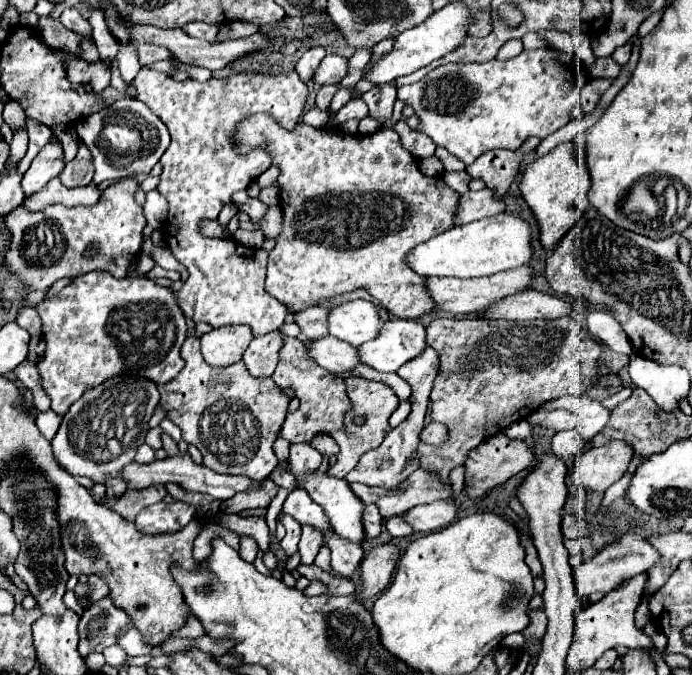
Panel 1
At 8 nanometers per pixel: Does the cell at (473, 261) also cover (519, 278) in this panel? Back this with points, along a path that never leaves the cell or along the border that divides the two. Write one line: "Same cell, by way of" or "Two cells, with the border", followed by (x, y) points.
Two cells, with the border (425, 278), (457, 277), (460, 279), (471, 279), (489, 277), (490, 275), (528, 264)

